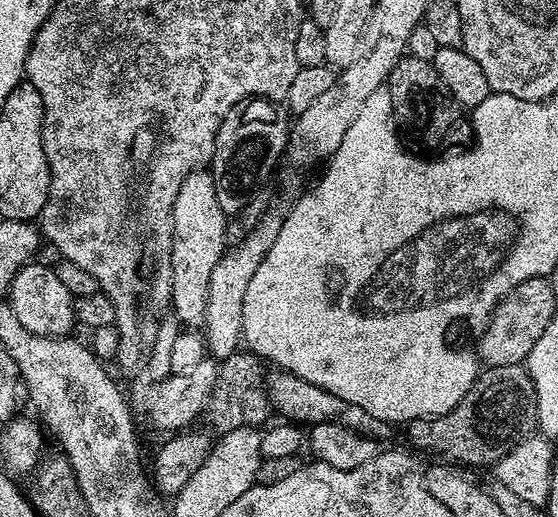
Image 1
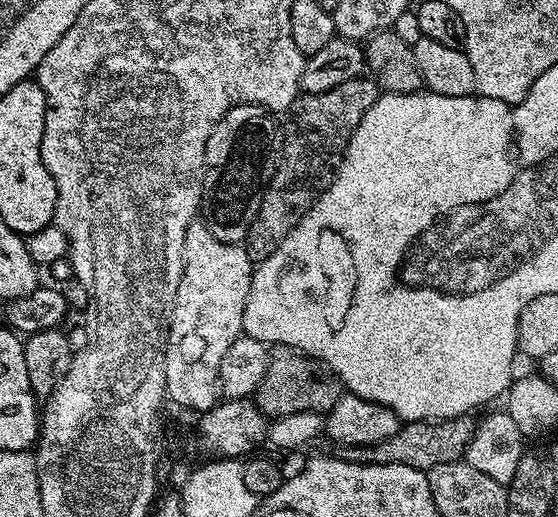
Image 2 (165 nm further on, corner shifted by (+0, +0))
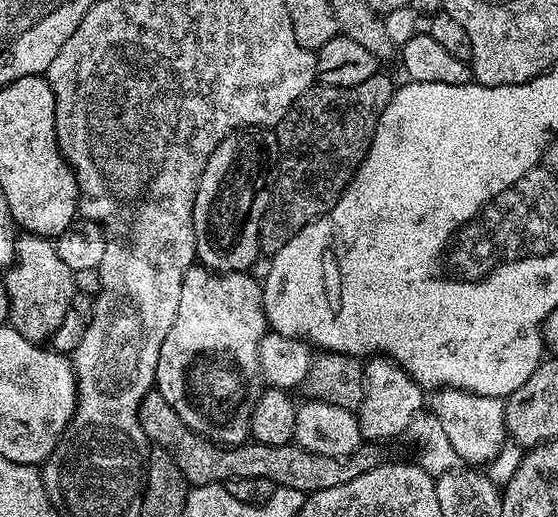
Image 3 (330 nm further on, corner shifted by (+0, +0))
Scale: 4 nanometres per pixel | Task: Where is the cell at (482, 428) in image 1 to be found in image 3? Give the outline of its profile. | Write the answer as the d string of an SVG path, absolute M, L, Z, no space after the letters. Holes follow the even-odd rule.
M155 390L148 392L146 398L142 398L138 418L149 442L159 451L170 454L178 470L182 470L182 474L192 486L224 484L238 478L270 478L270 482L274 482L279 487L293 488L311 494L318 490L330 490L330 486L342 486L342 482L350 482L358 478L358 474L366 474L366 470L374 470L386 460L383 450L380 449L383 447L372 442L361 443L350 456L314 454L310 450L298 447L294 442L282 446L255 442L245 442L235 446L213 444L205 436L190 430L186 422L178 418L170 402L166 402L166 398L162 398L162 394Z

